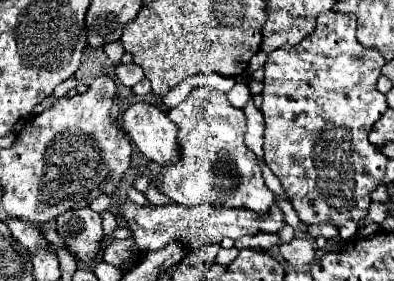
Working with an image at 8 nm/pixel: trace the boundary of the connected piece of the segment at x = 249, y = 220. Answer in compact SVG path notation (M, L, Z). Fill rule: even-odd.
M123 200L119 206L119 214L127 222L127 226L133 230L135 242L143 252L159 250L159 248L167 246L167 242L171 242L171 238L183 238L183 242L187 242L187 246L191 246L191 250L195 250L195 248L208 243L220 244L225 237L235 241L242 236L254 235L257 232L275 234L285 224L283 212L277 204L273 204L271 210L267 210L265 214L257 214L245 208L230 209L209 206L209 204L201 204L201 206L179 206L179 204L139 206L139 204L133 204L131 200Z

